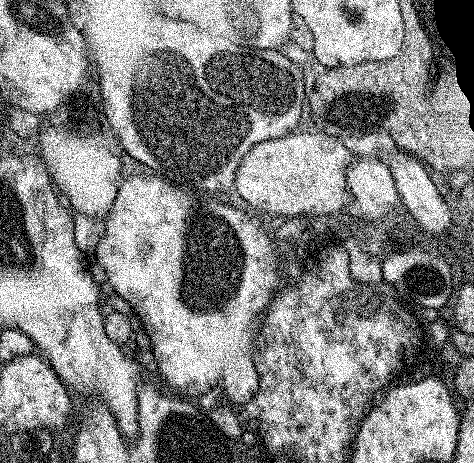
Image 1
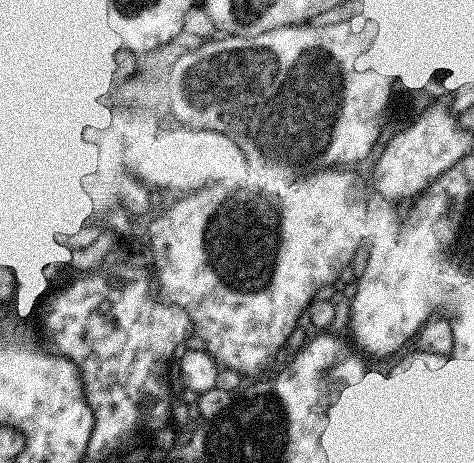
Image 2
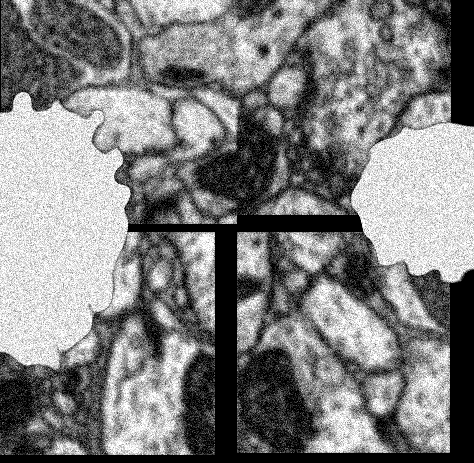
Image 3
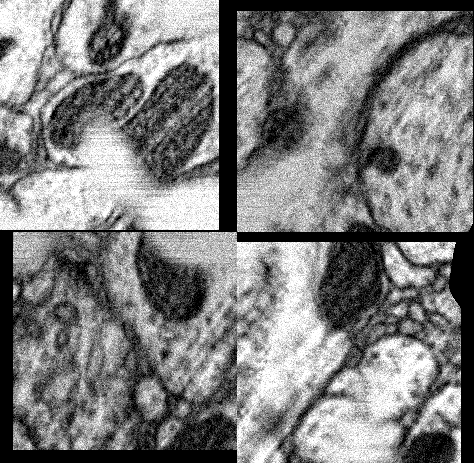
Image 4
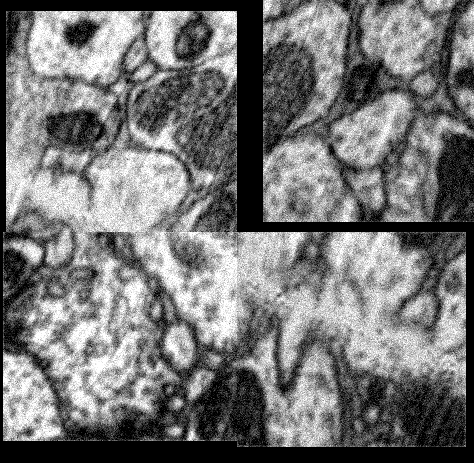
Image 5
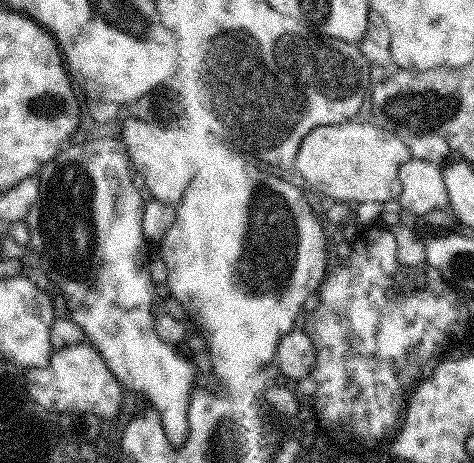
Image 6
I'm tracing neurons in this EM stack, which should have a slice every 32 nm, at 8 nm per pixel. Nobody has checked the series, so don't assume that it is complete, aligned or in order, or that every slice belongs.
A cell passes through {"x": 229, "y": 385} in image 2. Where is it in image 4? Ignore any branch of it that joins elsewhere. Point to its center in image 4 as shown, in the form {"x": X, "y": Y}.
{"x": 179, "y": 408}

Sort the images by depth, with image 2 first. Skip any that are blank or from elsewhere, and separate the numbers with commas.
2, 3, 4, 5, 1, 6

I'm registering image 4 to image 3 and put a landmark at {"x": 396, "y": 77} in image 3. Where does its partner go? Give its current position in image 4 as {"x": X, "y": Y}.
{"x": 46, "y": 396}

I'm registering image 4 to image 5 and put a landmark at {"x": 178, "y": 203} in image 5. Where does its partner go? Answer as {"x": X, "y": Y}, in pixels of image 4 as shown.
{"x": 104, "y": 218}

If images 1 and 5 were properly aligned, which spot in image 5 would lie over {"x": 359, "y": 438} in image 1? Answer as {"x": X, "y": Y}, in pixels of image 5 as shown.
{"x": 52, "y": 394}

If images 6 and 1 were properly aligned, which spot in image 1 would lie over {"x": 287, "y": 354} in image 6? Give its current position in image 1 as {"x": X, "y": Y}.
{"x": 230, "y": 376}

